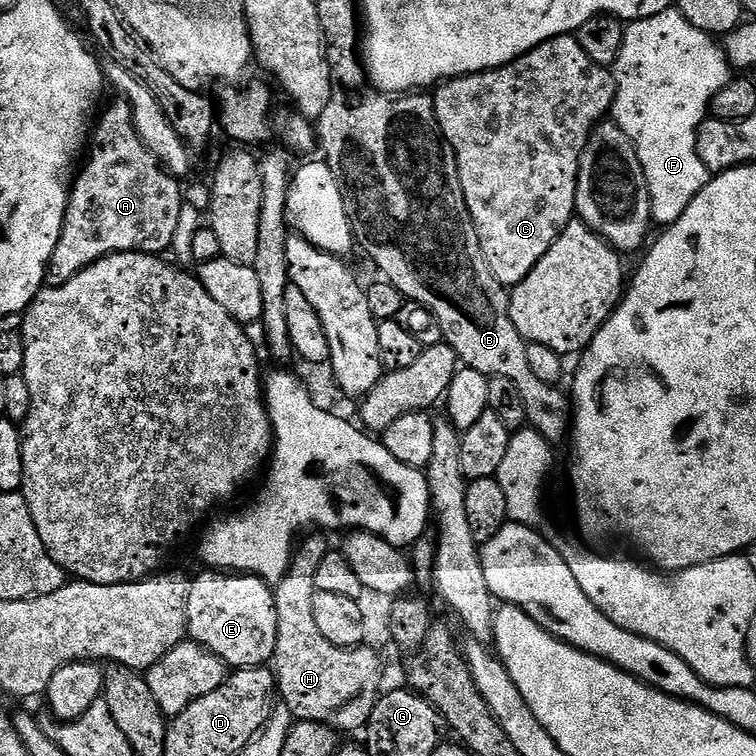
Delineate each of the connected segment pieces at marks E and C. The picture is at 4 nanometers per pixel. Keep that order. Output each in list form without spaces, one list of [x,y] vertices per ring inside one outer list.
[[[204,570],[200,577],[192,580],[186,614],[188,636],[223,660],[229,669],[258,668],[271,661],[278,642],[278,610],[273,585],[261,576],[233,574],[228,570]]]
[[[572,34],[542,42],[525,56],[518,57],[512,64],[446,80],[435,89],[432,104],[436,107],[436,121],[440,127],[440,133],[444,135],[456,155],[458,178],[462,182],[462,194],[466,198],[470,218],[478,230],[478,242],[482,242],[482,254],[486,254],[486,262],[490,266],[494,278],[498,278],[500,284],[515,286],[524,281],[530,274],[530,270],[534,270],[534,266],[538,266],[542,254],[546,254],[546,250],[550,250],[550,246],[554,246],[554,242],[558,242],[562,230],[566,230],[566,226],[576,216],[576,191],[578,190],[580,160],[584,156],[584,148],[596,125],[611,113],[612,103],[615,101],[616,78],[613,69],[598,66],[598,62],[591,60],[586,55],[586,50],[582,50],[582,46],[578,46],[575,35]]]

